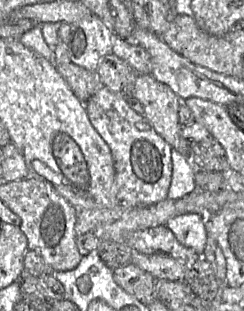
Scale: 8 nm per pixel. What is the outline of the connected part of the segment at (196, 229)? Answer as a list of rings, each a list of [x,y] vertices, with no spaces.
[[[187,213],[170,218],[166,226],[185,247],[202,255],[208,240],[206,216]]]

